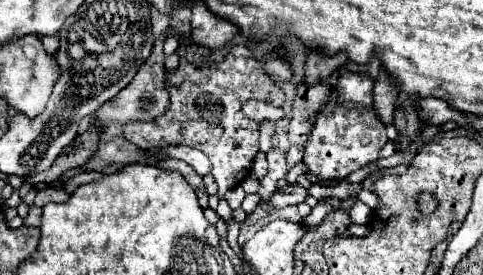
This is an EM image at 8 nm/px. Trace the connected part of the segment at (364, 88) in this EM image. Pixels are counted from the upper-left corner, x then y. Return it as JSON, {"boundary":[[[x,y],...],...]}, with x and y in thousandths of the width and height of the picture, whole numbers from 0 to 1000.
{"boundary":[[[716,255],[704,262],[700,305],[683,327],[683,364],[658,415],[642,502],[629,524],[629,589],[658,647],[712,647],[783,582],[803,502],[795,451],[783,436],[770,385],[770,320],[774,291],[766,276]]]}

